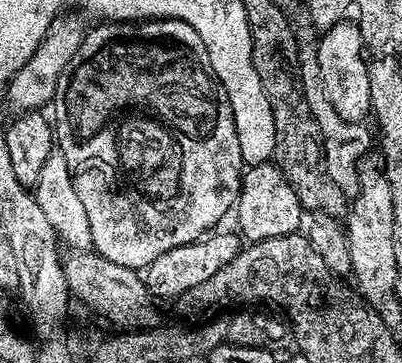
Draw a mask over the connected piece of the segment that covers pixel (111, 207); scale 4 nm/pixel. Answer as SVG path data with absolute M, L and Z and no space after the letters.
M145 18L135 22L100 22L97 28L89 27L84 34L78 54L66 62L66 70L58 78L56 99L50 105L54 117L54 140L59 155L66 158L66 166L72 175L74 190L82 198L88 219L88 235L94 250L110 262L137 270L147 269L158 254L182 244L192 244L205 234L211 233L224 215L231 213L240 198L240 181L246 171L246 162L242 158L242 146L238 146L238 130L234 126L234 114L230 98L226 94L219 76L214 74L206 42L184 20L175 18Z

